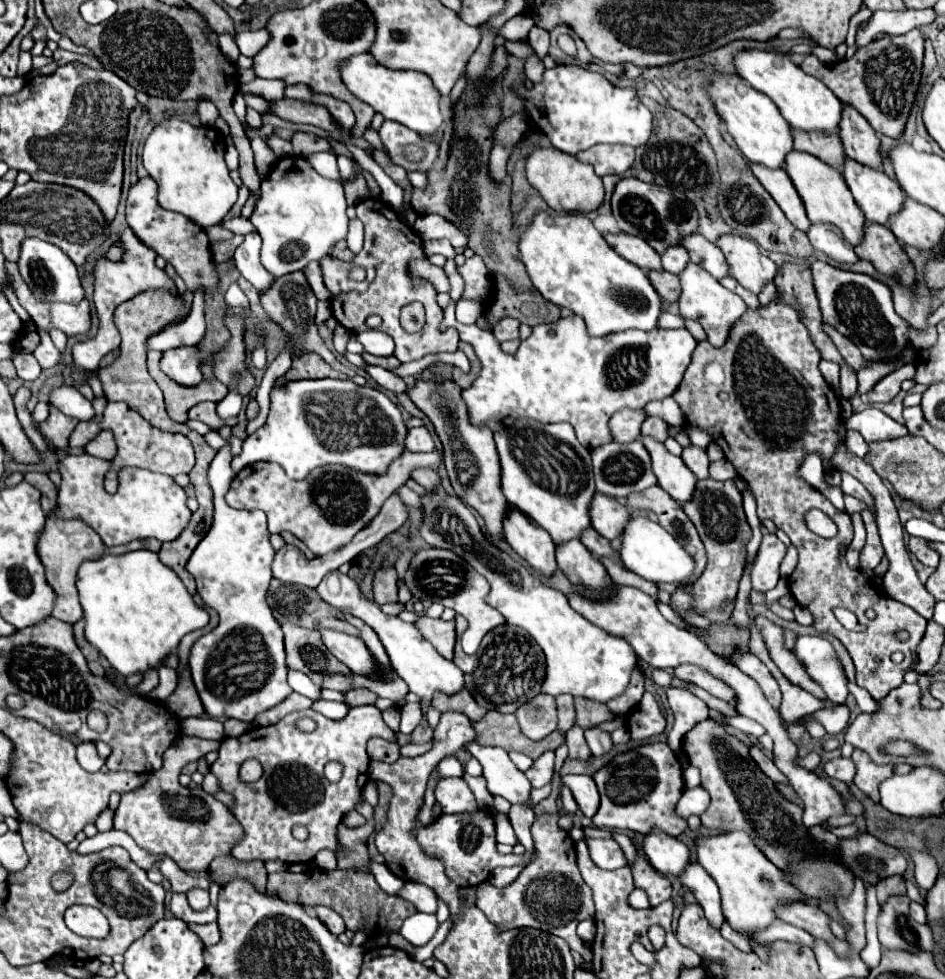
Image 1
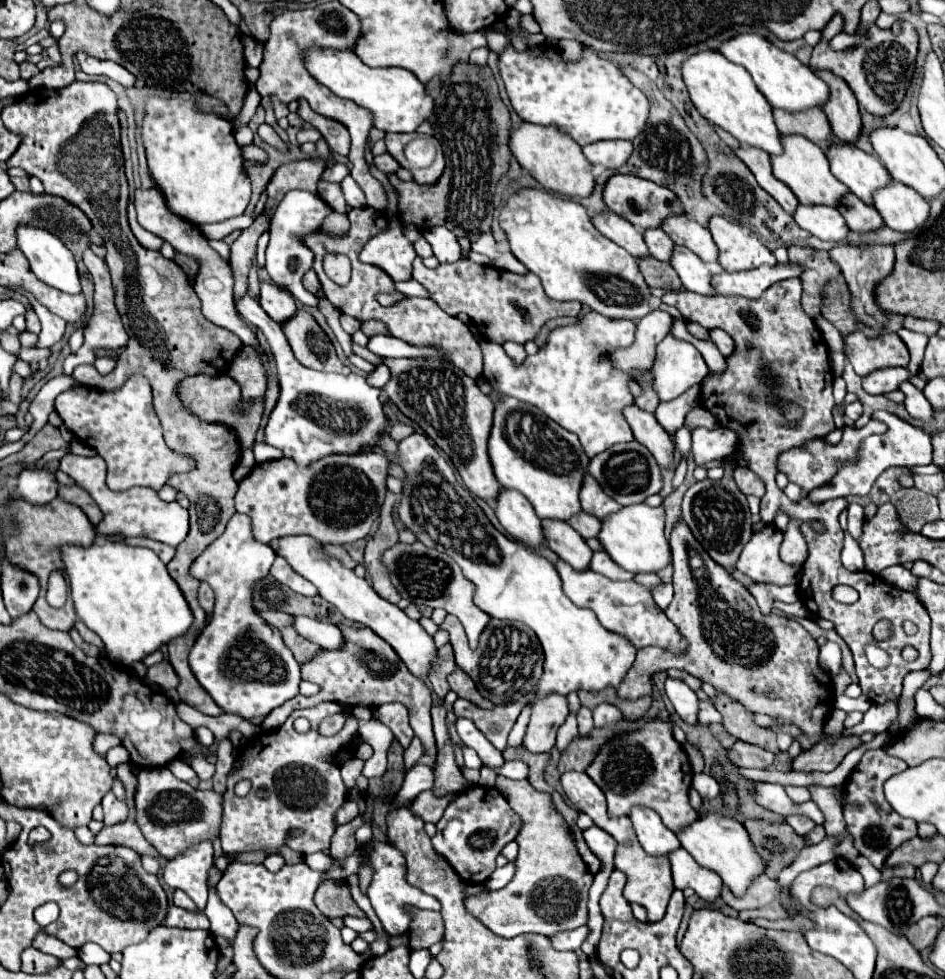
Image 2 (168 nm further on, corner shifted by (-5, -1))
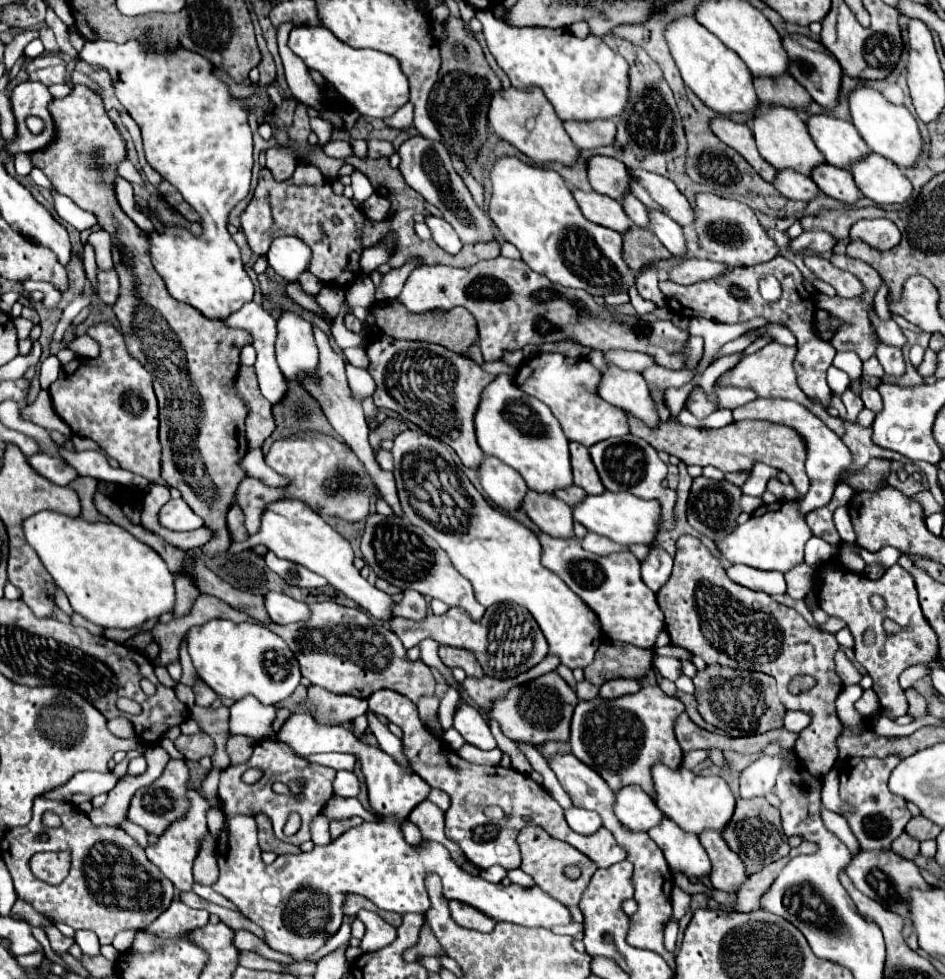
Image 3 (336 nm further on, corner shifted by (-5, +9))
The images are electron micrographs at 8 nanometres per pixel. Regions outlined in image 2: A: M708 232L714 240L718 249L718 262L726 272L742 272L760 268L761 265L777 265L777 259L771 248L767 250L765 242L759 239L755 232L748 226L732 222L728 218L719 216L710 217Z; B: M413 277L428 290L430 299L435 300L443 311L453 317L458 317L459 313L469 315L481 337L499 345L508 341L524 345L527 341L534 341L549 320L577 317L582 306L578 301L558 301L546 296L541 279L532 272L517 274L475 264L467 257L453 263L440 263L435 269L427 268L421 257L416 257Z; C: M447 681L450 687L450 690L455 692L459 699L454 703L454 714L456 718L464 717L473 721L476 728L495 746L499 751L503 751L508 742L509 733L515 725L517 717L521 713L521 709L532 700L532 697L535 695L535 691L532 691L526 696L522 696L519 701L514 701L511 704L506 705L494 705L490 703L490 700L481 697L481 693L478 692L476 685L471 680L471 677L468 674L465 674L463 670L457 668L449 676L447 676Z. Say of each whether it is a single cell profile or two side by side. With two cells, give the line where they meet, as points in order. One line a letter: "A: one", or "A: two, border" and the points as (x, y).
A: one
B: one
C: two, border (459, 698), (468, 699), (483, 708), (494, 706)

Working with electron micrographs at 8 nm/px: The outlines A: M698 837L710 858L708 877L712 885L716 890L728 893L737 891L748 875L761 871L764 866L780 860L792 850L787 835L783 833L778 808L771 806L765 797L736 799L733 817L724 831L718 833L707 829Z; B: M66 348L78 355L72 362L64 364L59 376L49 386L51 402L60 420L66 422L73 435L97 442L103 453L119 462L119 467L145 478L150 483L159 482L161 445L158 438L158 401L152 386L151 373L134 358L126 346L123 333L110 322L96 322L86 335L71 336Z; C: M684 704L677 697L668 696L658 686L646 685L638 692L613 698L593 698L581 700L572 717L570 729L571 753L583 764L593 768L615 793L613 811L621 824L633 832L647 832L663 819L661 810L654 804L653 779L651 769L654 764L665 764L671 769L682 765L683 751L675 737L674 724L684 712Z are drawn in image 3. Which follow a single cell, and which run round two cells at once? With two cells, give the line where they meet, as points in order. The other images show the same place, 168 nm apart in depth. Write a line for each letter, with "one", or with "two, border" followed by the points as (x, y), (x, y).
A: two, border (720, 833), (726, 845), (744, 864), (744, 869), (748, 874)
B: two, border (85, 335), (88, 335), (98, 345), (99, 351), (94, 357), (78, 356)
C: two, border (616, 793), (623, 785), (634, 783), (651, 797)

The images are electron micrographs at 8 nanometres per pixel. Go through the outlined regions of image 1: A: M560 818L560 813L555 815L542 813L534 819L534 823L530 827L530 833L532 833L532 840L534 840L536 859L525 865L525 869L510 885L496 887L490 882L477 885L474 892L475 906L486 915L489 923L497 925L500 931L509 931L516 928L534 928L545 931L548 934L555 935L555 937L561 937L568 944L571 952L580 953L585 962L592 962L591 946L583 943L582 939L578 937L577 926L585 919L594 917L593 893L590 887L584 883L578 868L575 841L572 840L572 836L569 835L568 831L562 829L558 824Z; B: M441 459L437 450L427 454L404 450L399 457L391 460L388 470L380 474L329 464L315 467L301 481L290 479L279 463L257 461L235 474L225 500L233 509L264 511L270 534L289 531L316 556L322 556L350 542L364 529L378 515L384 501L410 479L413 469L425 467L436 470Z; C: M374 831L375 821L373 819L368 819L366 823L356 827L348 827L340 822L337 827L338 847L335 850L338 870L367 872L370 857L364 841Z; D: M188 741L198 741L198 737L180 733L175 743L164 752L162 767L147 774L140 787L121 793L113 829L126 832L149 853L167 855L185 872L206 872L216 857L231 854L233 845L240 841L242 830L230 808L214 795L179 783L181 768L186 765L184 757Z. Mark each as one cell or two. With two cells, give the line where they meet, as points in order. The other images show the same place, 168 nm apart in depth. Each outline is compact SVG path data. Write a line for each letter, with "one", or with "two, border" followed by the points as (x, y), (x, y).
A: one
B: one
C: one
D: one

